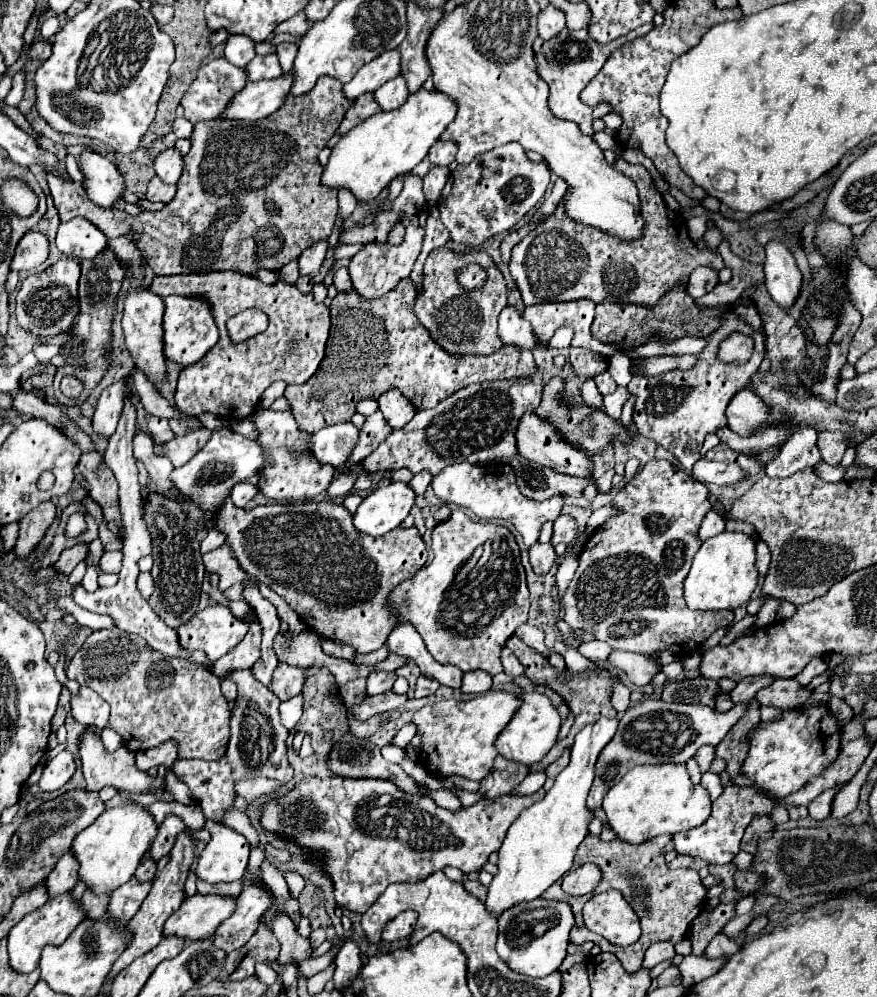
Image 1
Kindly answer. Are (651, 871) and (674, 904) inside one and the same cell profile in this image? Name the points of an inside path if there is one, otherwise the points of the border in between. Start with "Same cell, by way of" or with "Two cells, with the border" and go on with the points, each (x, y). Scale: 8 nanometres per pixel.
Same cell, by way of (663, 905)

